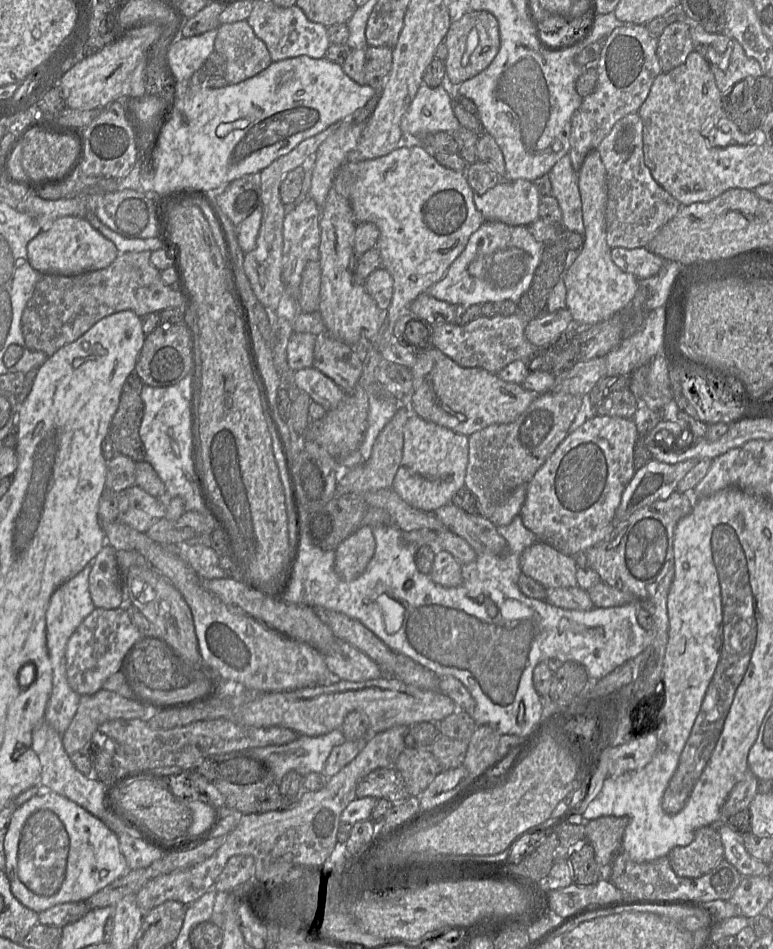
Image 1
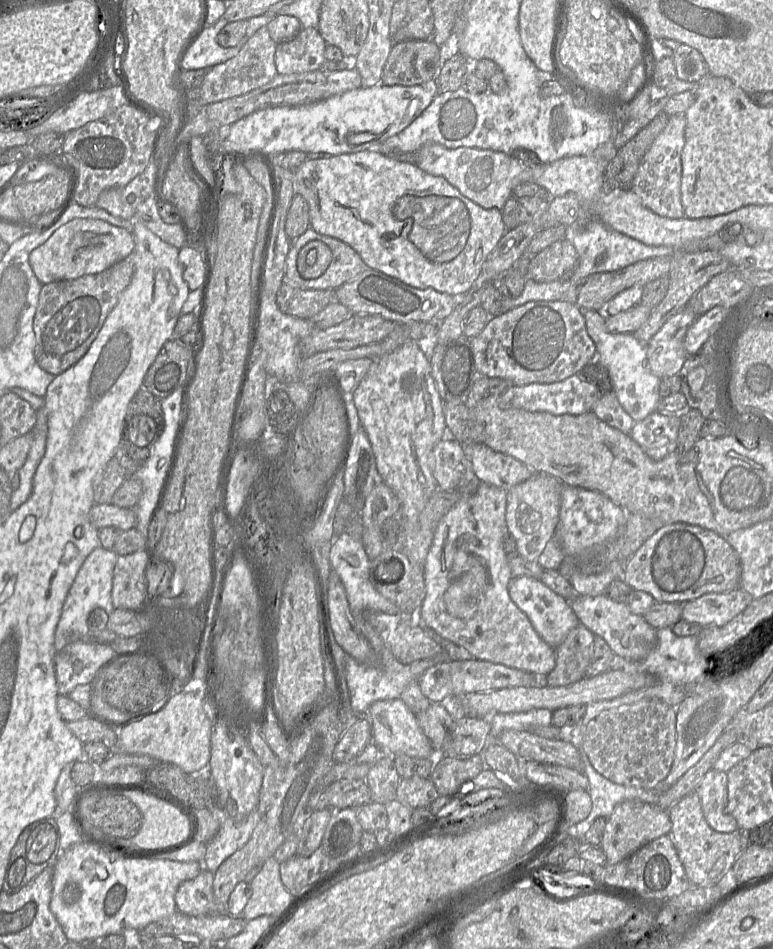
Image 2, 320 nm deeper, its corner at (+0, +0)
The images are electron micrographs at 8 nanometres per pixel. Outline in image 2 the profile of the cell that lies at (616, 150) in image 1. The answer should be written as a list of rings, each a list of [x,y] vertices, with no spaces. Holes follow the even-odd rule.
[[[685,114],[669,116],[666,127],[644,155],[631,187],[631,191],[640,198],[646,208],[671,219],[685,217],[681,201],[681,155],[685,145],[685,129]]]

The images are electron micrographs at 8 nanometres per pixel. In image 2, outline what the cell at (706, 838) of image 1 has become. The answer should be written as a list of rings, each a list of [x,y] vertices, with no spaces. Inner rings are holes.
[[[696,791],[682,798],[668,810],[671,821],[670,836],[692,887],[717,884],[733,867],[737,858],[750,845],[744,832],[720,833],[706,822],[700,797]]]

